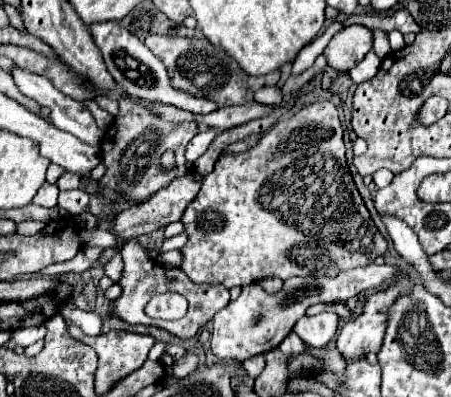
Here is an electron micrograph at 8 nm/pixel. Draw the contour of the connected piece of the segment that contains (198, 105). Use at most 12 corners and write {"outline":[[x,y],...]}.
{"outline":[[118,22],[92,24],[116,86],[192,114],[218,104],[172,86],[164,62]]}

